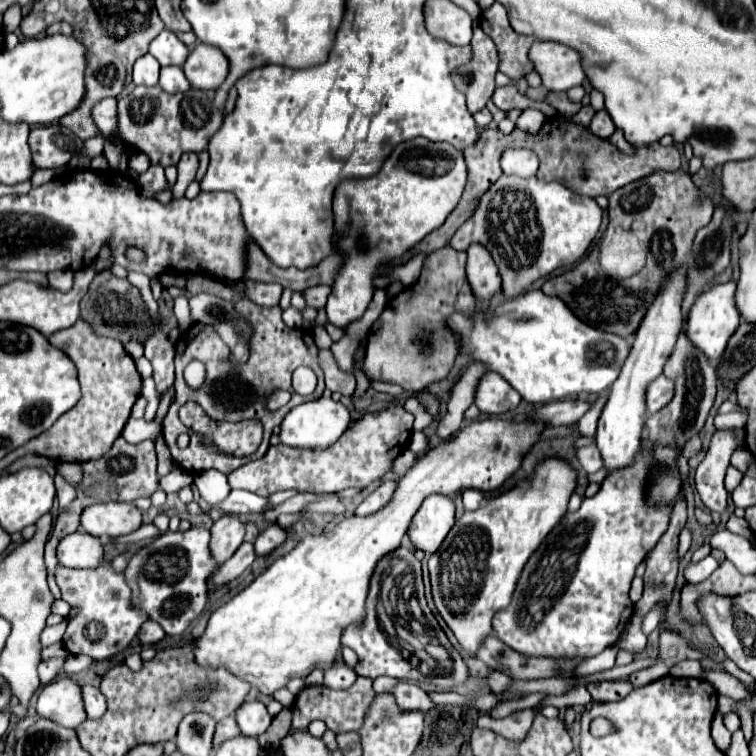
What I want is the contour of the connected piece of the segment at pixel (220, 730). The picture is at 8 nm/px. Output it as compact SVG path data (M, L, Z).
M228 717L228 719L220 721L216 725L216 733L214 733L214 749L220 747L224 741L236 737L236 735L240 735L240 727L238 727L238 723L236 723L234 717Z

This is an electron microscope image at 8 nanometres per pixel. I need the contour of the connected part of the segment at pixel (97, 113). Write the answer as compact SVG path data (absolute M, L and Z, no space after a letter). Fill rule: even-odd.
M116 99L100 101L100 105L96 105L96 109L92 111L96 127L102 131L104 137L114 137L118 133L118 129L116 129L116 115L118 115Z

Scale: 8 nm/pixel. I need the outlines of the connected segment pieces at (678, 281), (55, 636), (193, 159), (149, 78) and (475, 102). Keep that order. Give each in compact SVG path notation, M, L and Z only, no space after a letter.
M682 271L670 273L666 283L660 289L656 301L648 309L640 329L636 331L634 345L630 349L628 359L622 365L618 379L610 387L608 401L598 419L598 433L596 433L596 445L602 453L602 459L604 459L604 465L608 471L630 465L634 461L636 453L640 451L642 427L646 421L646 389L662 373L666 357L672 353L672 349L676 345L676 337L682 329L680 303L684 297L684 289L686 289L686 275Z
M70 611L70 615L66 617L66 621L58 623L58 625L52 625L52 627L46 627L46 629L42 631L42 635L40 635L42 647L48 647L48 645L52 645L52 643L60 643L60 641L62 641L62 635L64 635L64 631L66 631L66 625L68 625L68 621L70 621L74 615L76 615L76 611Z
M184 153L180 157L176 169L178 169L178 181L172 187L172 193L174 193L174 197L182 197L186 187L190 185L190 181L194 181L194 175L198 169L198 155L196 153Z
M148 53L140 57L134 65L134 83L154 87L158 85L158 73L160 73L160 63Z
M474 23L474 37L472 37L472 59L456 67L452 71L452 81L458 91L466 95L466 103L470 113L476 113L486 107L494 93L494 75L498 71L498 57L494 41Z

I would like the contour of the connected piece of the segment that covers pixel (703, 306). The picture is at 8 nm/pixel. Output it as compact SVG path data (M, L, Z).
M736 281L712 285L712 289L704 291L696 299L692 309L690 309L690 315L688 315L688 337L710 359L718 359L724 353L724 349L728 345L728 339L734 335L734 331L736 331L736 327L740 323L740 315L736 313L734 301L732 301L734 291L736 291Z

